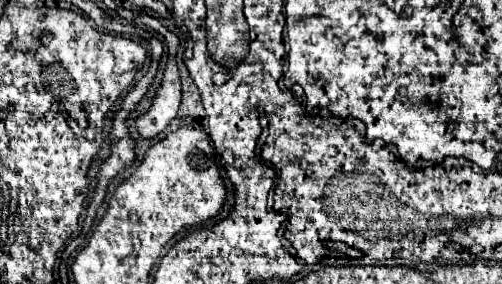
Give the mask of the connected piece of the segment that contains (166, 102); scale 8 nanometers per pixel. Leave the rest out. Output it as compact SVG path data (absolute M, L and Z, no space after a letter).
M176 63L168 65L166 77L160 85L160 91L154 99L154 105L148 113L144 113L140 119L136 119L136 127L144 139L152 139L160 135L168 123L176 117L182 103L182 85L180 85L180 73Z

